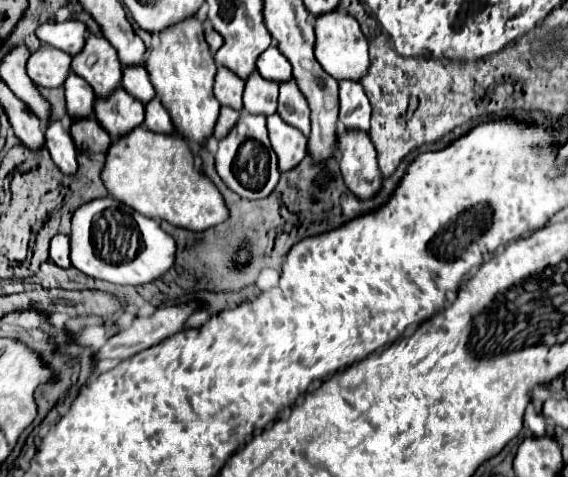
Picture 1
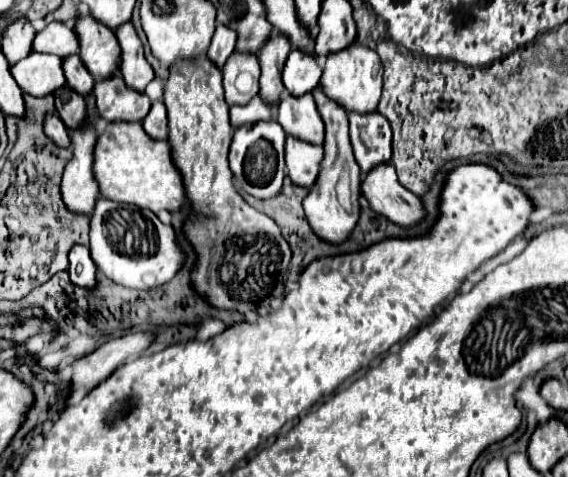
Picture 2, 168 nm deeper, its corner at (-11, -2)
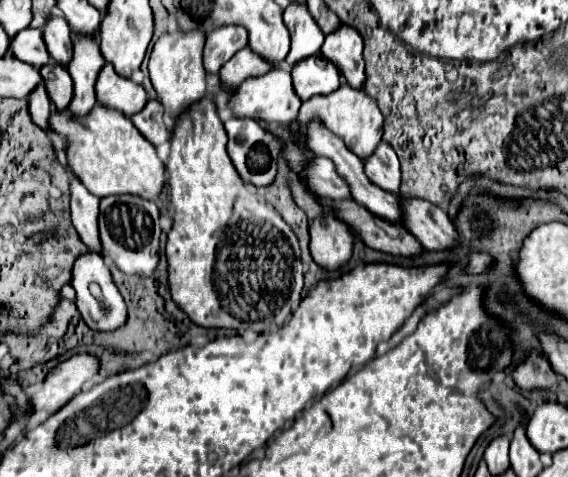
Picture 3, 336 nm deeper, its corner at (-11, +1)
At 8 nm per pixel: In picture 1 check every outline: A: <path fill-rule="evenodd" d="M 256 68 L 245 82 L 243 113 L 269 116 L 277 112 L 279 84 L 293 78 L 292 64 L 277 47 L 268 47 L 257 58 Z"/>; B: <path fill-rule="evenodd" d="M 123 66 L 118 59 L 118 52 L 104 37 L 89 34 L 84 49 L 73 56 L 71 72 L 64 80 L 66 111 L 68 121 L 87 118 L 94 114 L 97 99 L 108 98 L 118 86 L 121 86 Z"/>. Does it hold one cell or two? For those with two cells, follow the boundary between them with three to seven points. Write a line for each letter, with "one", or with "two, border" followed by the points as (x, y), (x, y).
A: two, border (257, 69), (265, 78), (274, 80), (278, 84)
B: two, border (70, 72), (79, 76), (96, 97)

